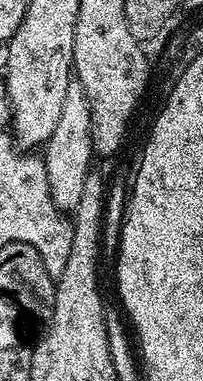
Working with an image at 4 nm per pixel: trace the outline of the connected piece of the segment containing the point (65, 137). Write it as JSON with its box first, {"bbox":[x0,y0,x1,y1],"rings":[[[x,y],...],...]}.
{"bbox":[42,80,94,211],"rings":[[[79,80],[69,82],[66,88],[66,101],[62,103],[62,117],[58,120],[50,140],[43,147],[42,157],[46,164],[50,196],[59,210],[75,211],[78,200],[82,196],[82,184],[86,184],[86,176],[90,172],[88,166],[94,159],[92,148],[92,113],[86,100],[86,92]]]}

